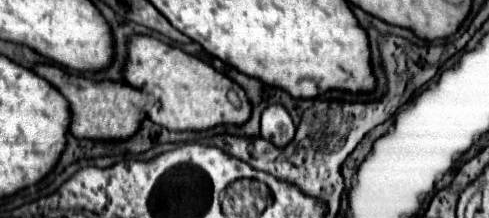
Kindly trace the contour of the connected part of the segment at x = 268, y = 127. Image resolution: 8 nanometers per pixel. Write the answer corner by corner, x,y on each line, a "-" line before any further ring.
270,105
262,113
262,137
276,147
286,147
294,139
294,123
282,105

